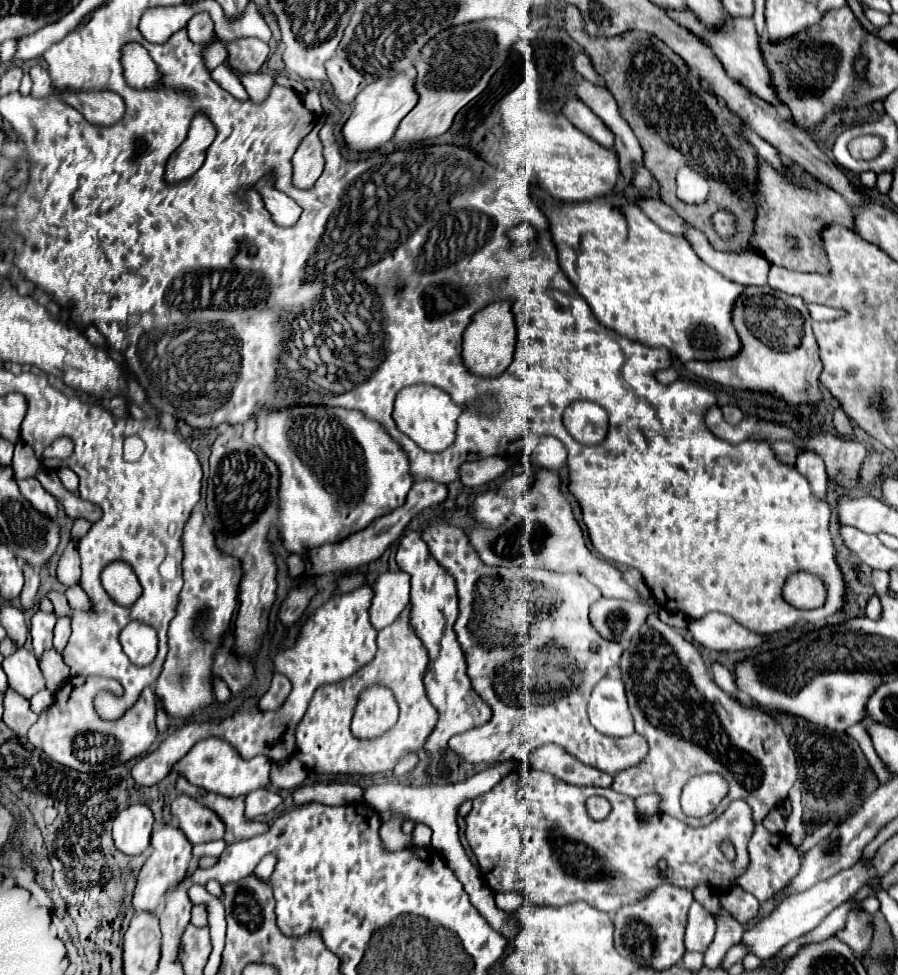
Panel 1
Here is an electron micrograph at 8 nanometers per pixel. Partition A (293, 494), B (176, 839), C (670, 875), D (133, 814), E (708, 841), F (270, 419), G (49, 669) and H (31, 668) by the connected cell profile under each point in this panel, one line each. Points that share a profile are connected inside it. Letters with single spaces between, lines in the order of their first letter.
A F
B
C E
D
G
H

